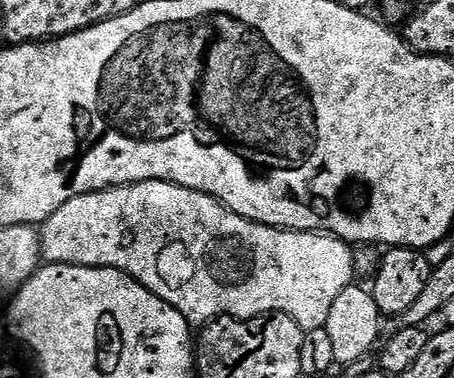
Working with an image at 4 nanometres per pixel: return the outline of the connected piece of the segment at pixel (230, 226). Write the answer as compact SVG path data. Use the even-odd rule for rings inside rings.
M141 181L135 185L116 185L68 199L68 203L60 207L60 211L56 211L49 219L42 222L40 232L42 234L42 256L49 264L119 269L121 273L127 273L134 281L139 281L141 285L148 287L152 295L176 307L176 311L180 311L180 315L184 315L184 319L194 327L205 326L218 317L239 317L243 321L265 313L283 313L296 319L296 323L304 331L324 329L328 311L332 311L332 303L336 303L336 295L340 295L340 291L344 291L356 281L355 250L338 237L332 237L329 233L299 233L296 229L273 229L271 225L258 225L255 221L246 221L231 209L226 209L214 197L204 195L200 191L192 191L188 187L173 185L167 181Z

